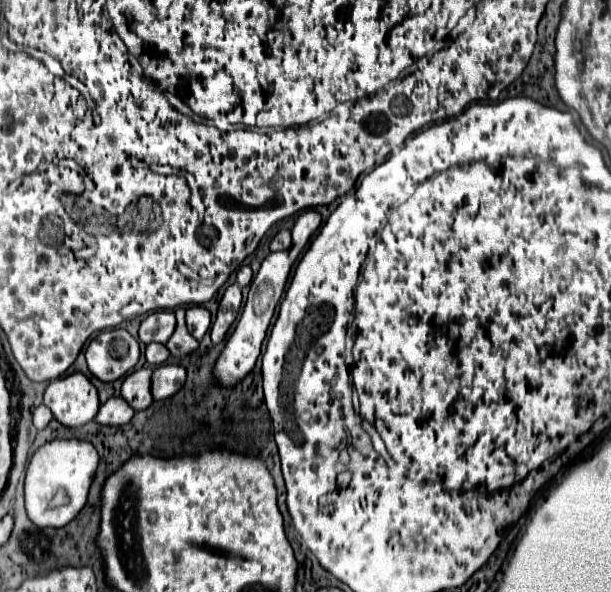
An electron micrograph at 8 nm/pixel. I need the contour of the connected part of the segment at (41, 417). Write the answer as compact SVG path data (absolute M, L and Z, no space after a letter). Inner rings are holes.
M38 406L38 408L32 412L32 422L34 422L36 430L46 428L50 420L52 420L52 416L50 416L50 410L46 410L46 406Z

